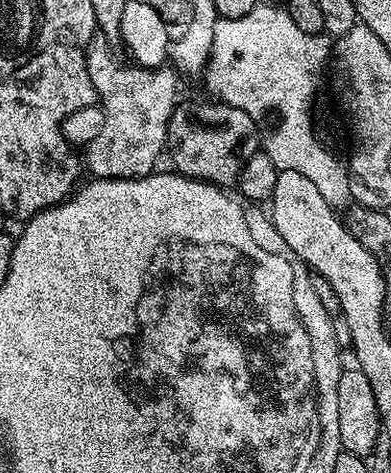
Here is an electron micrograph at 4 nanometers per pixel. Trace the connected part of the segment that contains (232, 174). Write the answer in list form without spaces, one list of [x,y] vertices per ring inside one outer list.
[[[219,100],[211,101],[181,101],[177,105],[168,125],[168,145],[166,150],[169,155],[172,153],[171,169],[175,173],[183,174],[185,178],[195,178],[197,182],[209,182],[212,186],[232,188],[239,183],[240,173],[246,164],[246,160],[250,160],[250,156],[254,156],[261,149],[262,134],[260,138],[260,130],[256,127],[259,126],[257,119],[252,118],[246,112],[242,112],[242,108],[228,106],[225,102]]]

